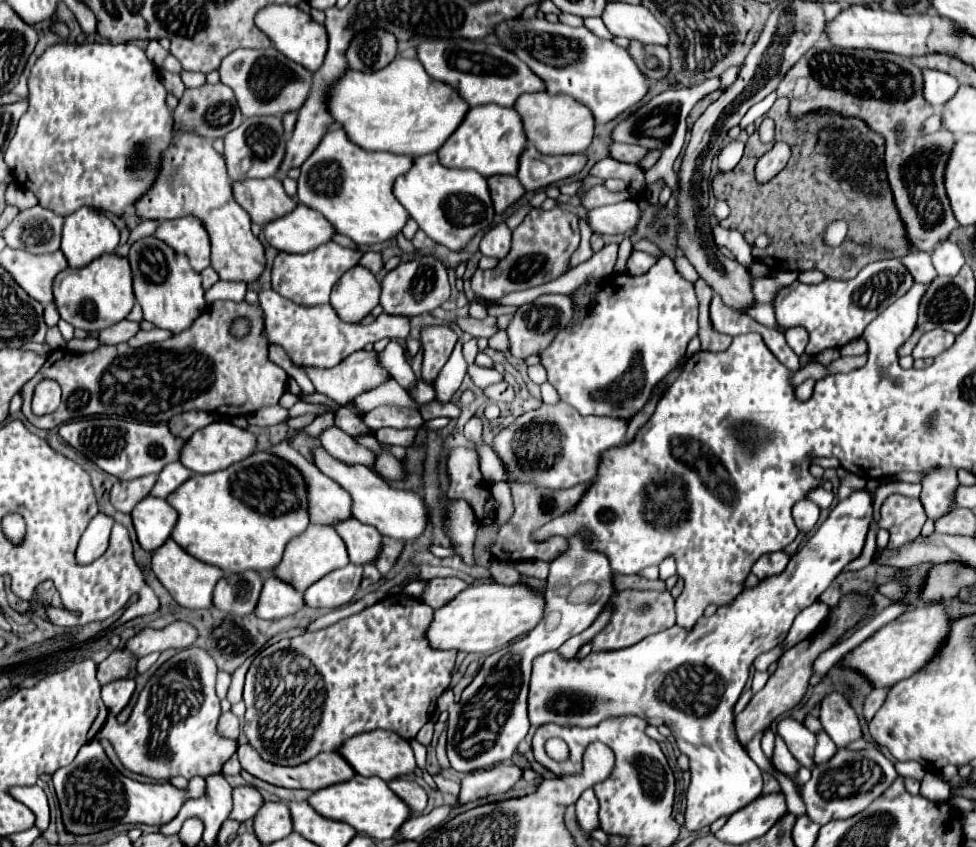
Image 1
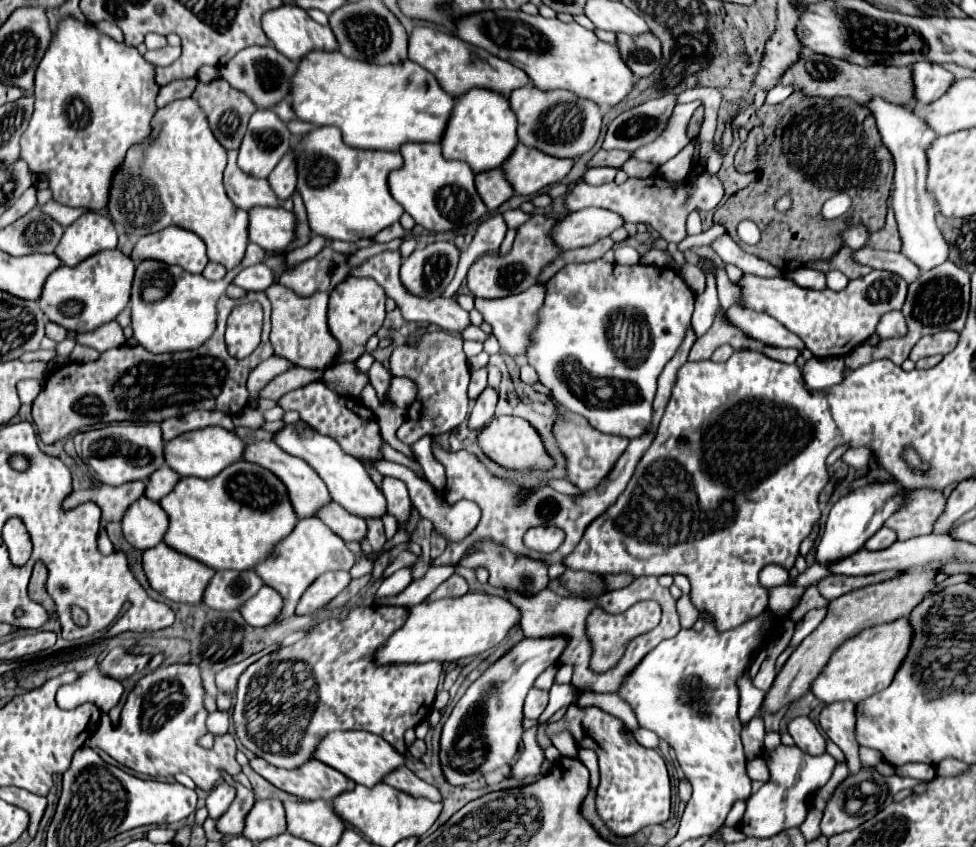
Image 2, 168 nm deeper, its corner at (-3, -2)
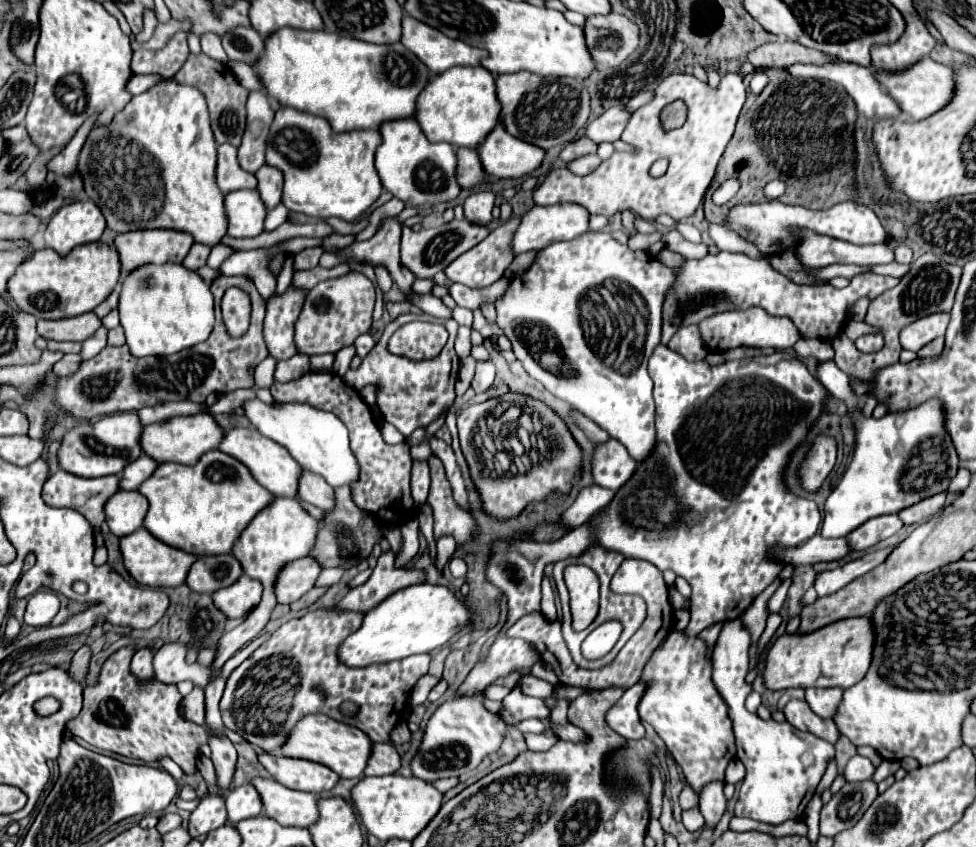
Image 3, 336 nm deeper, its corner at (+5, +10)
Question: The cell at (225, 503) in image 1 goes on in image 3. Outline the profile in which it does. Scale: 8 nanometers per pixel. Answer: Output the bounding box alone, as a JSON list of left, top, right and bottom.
[138,450,274,556]

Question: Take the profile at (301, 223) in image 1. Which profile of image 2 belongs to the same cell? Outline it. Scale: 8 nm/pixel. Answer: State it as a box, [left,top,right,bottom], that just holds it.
[250,208,298,250]

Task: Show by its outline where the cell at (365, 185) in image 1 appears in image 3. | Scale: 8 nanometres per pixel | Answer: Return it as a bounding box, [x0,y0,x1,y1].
[266,108,382,222]

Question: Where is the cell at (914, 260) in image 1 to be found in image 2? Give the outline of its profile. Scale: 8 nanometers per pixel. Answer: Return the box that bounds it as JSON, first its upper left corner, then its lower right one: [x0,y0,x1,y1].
[854,248,922,282]

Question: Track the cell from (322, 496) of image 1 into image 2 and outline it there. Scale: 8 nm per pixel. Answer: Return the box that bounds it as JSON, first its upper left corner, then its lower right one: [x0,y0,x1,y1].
[244,442,332,518]

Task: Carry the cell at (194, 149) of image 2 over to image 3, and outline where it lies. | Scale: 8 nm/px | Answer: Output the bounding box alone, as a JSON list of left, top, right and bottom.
[78,78,228,246]

